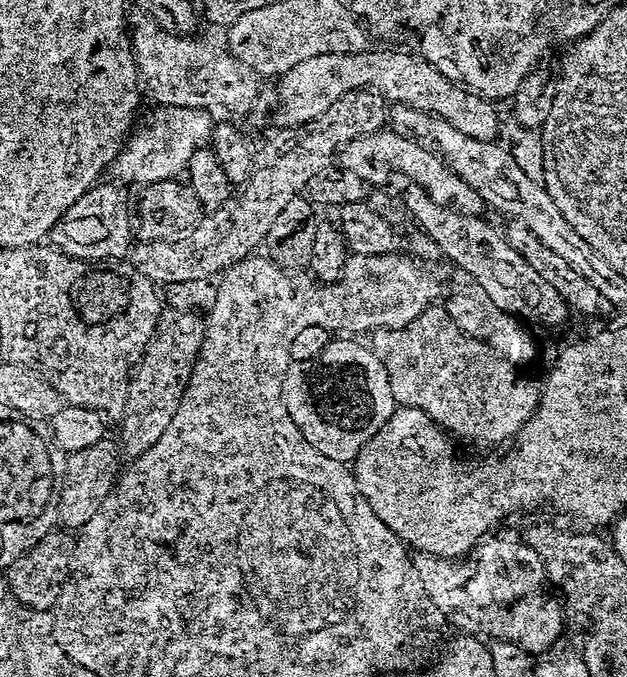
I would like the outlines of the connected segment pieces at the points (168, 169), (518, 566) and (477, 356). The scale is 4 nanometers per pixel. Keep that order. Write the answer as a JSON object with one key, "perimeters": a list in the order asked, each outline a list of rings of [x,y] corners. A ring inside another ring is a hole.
{"perimeters":[[[[160,106],[155,110],[157,112],[153,114],[144,136],[139,130],[133,131],[116,156],[114,173],[116,172],[117,181],[133,180],[136,186],[143,186],[163,180],[175,180],[188,167],[188,156],[184,153],[205,147],[211,141],[214,127],[211,111],[203,108],[182,109],[171,106]],[[155,148],[160,152],[185,152],[182,156],[172,156],[169,160],[148,160],[148,152],[154,151]]],[[[485,538],[472,549],[472,568],[455,568],[453,561],[420,554],[414,560],[416,573],[430,594],[430,602],[442,610],[445,621],[451,627],[453,624],[457,633],[516,644],[529,654],[544,652],[559,638],[566,612],[550,587],[541,553],[531,543],[492,539],[496,538]]],[[[433,306],[427,308],[422,315],[414,318],[414,322],[410,322],[405,328],[385,331],[380,338],[378,355],[380,361],[384,364],[386,374],[390,378],[390,390],[394,394],[397,405],[401,408],[417,408],[422,410],[431,420],[435,420],[441,428],[451,433],[453,437],[459,438],[461,436],[464,440],[477,440],[480,444],[500,444],[503,440],[511,441],[524,429],[526,421],[536,414],[536,408],[540,405],[541,385],[539,383],[536,385],[528,376],[519,376],[516,373],[519,372],[517,365],[510,363],[508,360],[503,360],[499,354],[492,351],[491,348],[487,348],[481,340],[473,340],[471,336],[467,336],[462,330],[458,330],[458,326],[450,319],[443,307]]]]}

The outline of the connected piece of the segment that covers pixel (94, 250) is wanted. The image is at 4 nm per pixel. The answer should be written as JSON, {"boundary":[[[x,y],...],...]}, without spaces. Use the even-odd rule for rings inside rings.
{"boundary":[[[97,183],[86,194],[70,206],[52,227],[50,240],[60,251],[74,260],[89,262],[112,262],[119,256],[127,257],[134,244],[134,212],[130,207],[130,196],[123,192],[115,183]]]}

